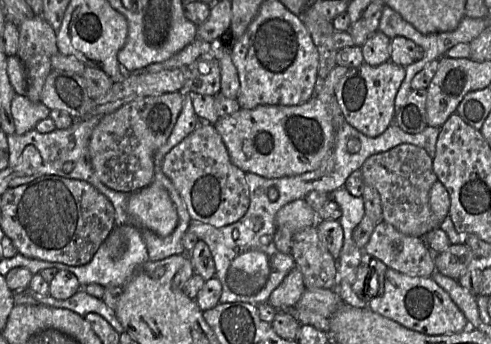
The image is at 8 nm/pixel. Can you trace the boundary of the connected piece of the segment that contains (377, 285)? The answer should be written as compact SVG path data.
M362 253L353 291L367 302L383 292L384 277L388 267L379 259Z

